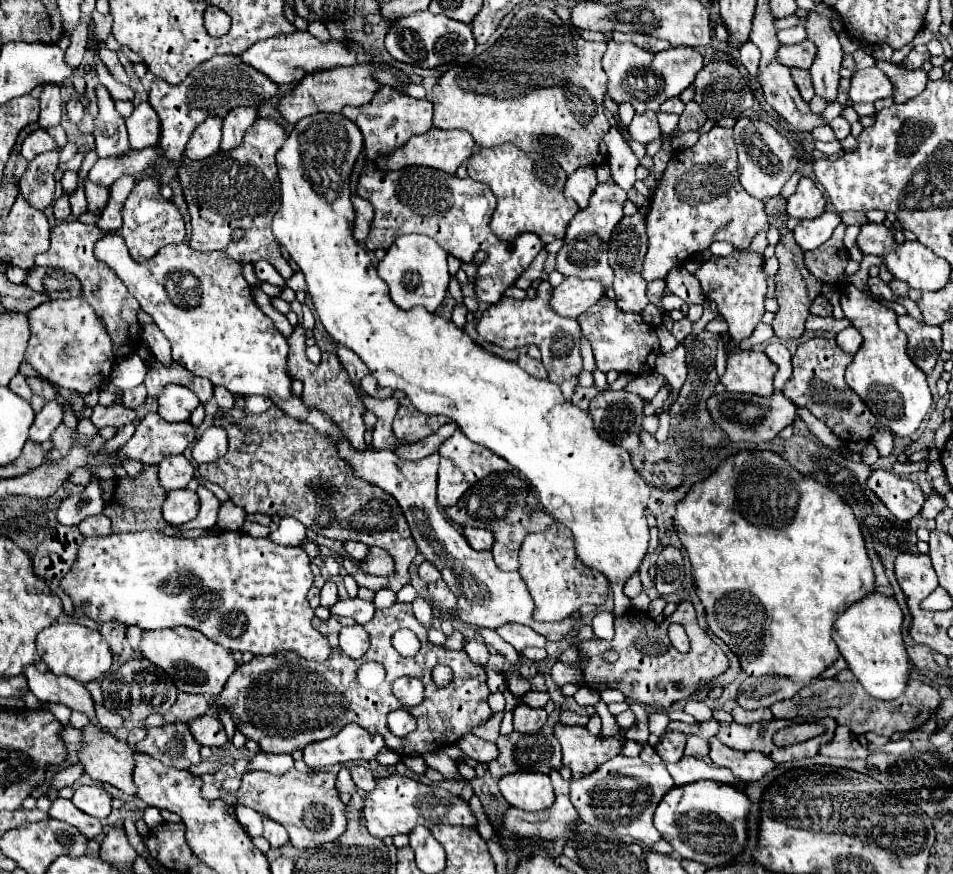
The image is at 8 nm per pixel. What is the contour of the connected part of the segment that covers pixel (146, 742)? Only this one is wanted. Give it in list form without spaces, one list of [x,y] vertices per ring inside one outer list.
[[[173,723],[147,729],[147,737],[137,743],[137,751],[159,759],[163,765],[189,769],[201,761],[201,745],[193,739],[185,723]]]

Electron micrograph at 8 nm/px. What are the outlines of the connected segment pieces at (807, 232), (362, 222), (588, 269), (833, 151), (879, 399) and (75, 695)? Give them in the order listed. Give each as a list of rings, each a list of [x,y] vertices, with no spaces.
[[[825,211],[821,217],[811,219],[811,221],[801,221],[795,227],[795,241],[803,251],[811,251],[817,249],[819,245],[823,245],[833,229],[841,223],[841,215],[833,213],[833,211]]]
[[[353,195],[351,201],[355,207],[355,231],[353,231],[353,235],[355,235],[357,243],[363,245],[369,231],[371,231],[371,225],[373,225],[373,205],[359,195]]]
[[[613,181],[599,183],[595,187],[589,207],[581,209],[567,227],[565,245],[557,253],[557,271],[561,271],[565,277],[573,275],[573,277],[601,279],[601,283],[605,283],[605,287],[611,287],[613,271],[607,263],[607,247],[609,247],[609,237],[611,237],[615,225],[623,219],[625,201],[627,201],[627,193]]]
[[[815,139],[815,149],[819,149],[819,151],[823,151],[827,157],[831,157],[831,155],[837,155],[839,151],[841,151],[841,143],[839,141],[831,141],[831,143],[823,143],[823,141],[817,141]]]
[[[851,283],[837,285],[837,291],[841,293],[839,305],[845,317],[863,337],[859,351],[845,371],[845,381],[865,401],[873,415],[897,437],[915,433],[931,407],[931,391],[927,387],[925,373],[917,369],[907,355],[907,337],[897,325],[897,313],[871,299]]]
[[[27,667],[25,671],[29,689],[45,703],[61,703],[71,711],[81,711],[89,719],[95,717],[95,701],[83,683],[69,679],[65,675],[39,673],[35,667]]]

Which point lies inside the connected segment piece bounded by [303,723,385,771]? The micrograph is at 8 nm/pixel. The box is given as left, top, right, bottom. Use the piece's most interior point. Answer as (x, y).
(353, 743)

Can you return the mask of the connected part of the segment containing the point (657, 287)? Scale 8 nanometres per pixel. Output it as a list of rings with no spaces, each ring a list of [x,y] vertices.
[[[653,279],[649,283],[649,299],[657,307],[661,307],[661,295],[663,295],[663,291],[665,291],[665,281],[663,279]]]

